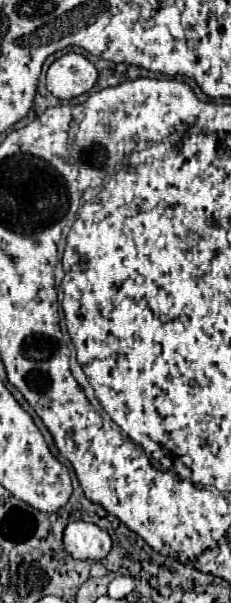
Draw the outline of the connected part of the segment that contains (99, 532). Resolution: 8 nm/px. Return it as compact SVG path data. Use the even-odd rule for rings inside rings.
M70 522L64 530L64 548L76 560L102 560L110 552L106 530L88 522Z

